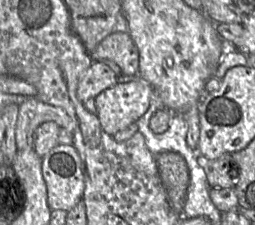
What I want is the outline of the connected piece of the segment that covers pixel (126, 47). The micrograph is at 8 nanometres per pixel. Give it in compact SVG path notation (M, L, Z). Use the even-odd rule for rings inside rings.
M115 32L105 37L92 56L97 60L111 60L121 69L122 75L138 76L139 52L128 32Z

